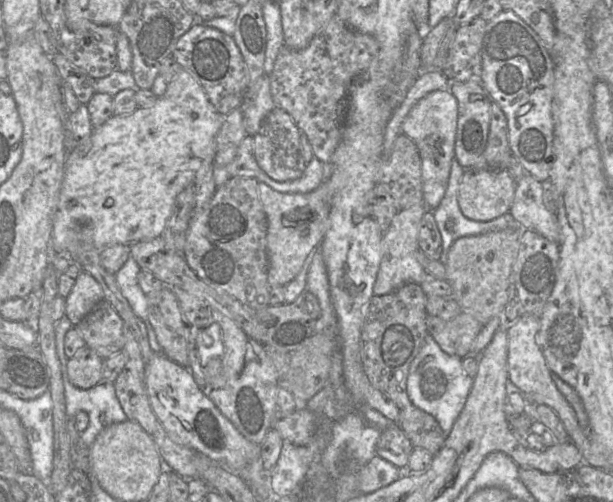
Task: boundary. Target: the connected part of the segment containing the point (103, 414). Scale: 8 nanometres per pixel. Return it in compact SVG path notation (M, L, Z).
M61 368L64 385L65 406L69 417L74 418L79 411L88 415L88 426L80 434L83 443L90 447L97 435L108 425L127 420L119 403L113 383L100 382L90 389L75 387L69 380L67 368Z

